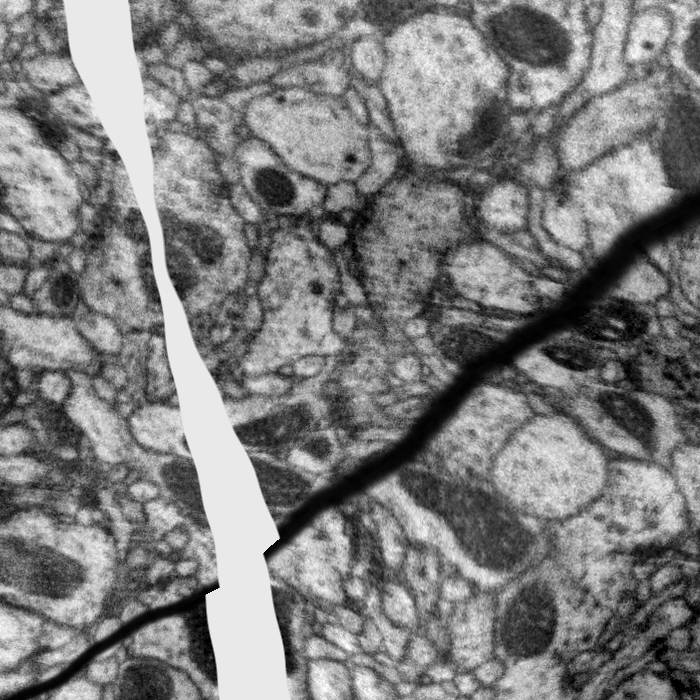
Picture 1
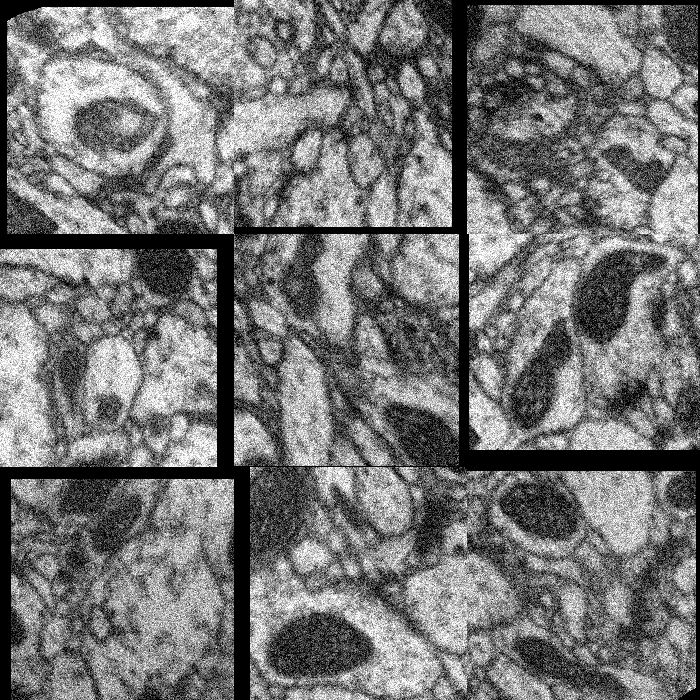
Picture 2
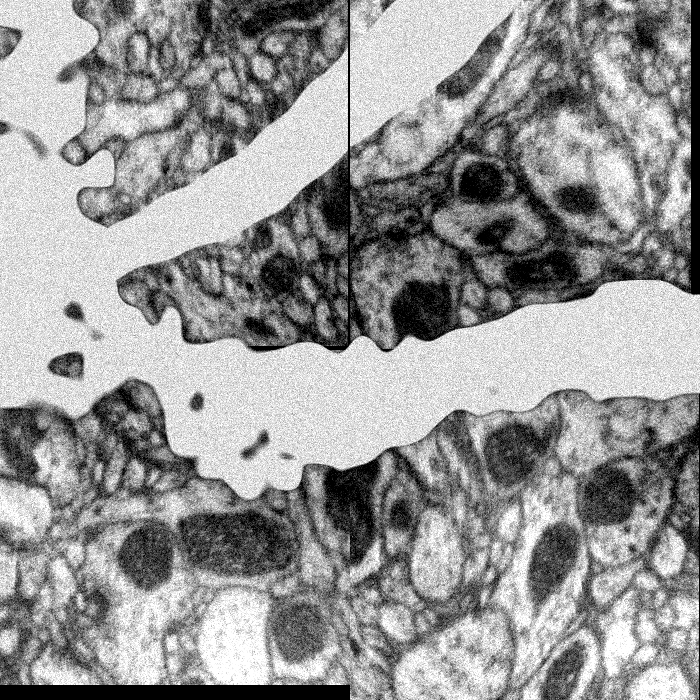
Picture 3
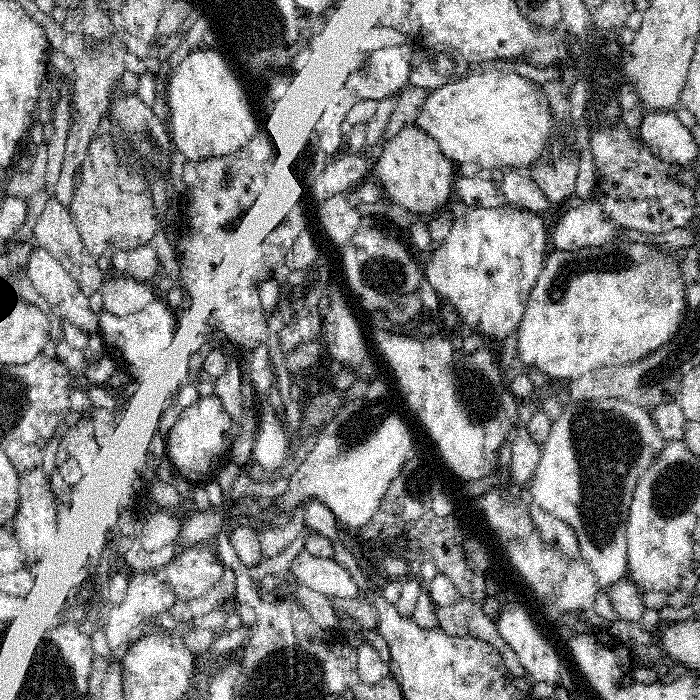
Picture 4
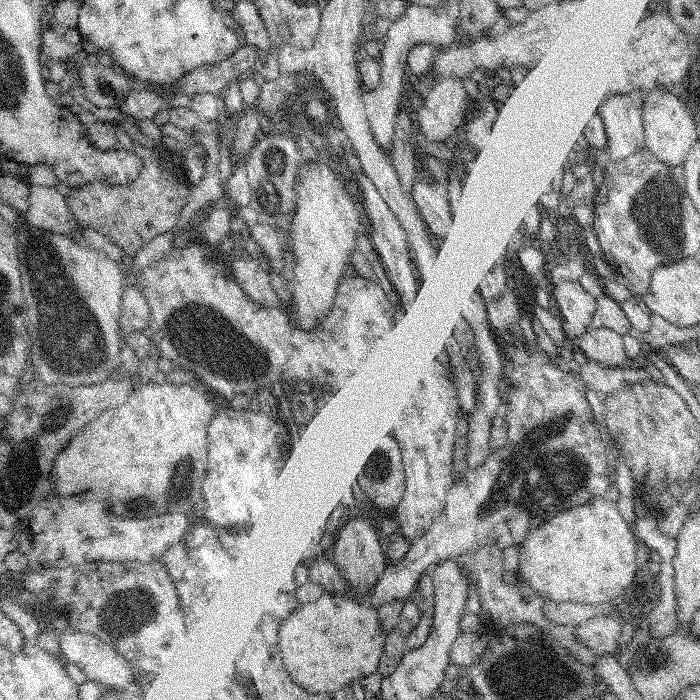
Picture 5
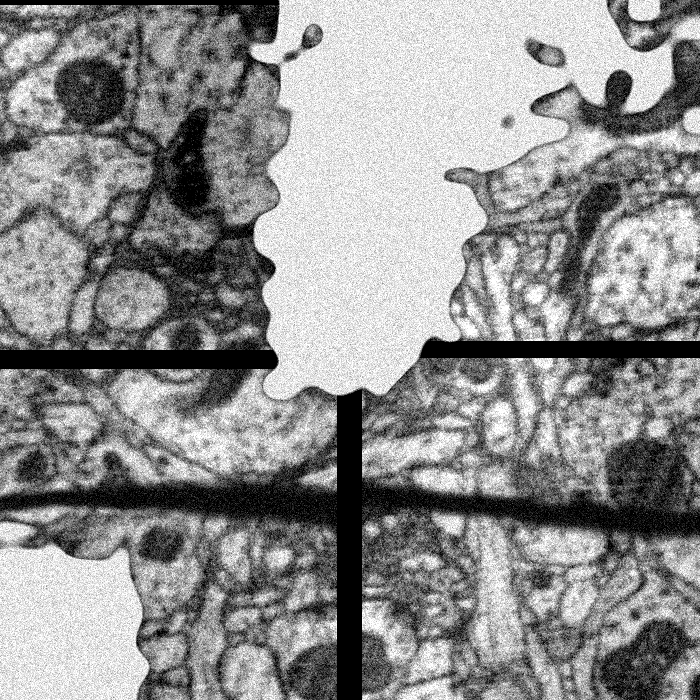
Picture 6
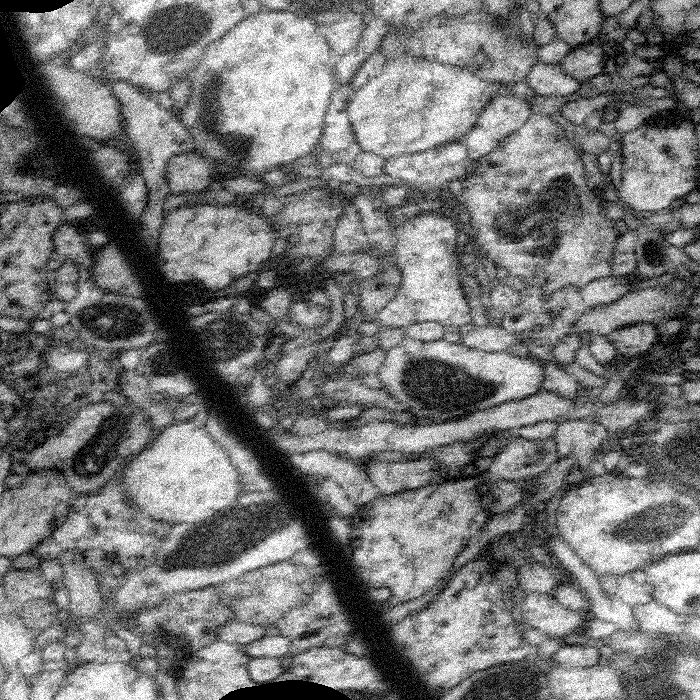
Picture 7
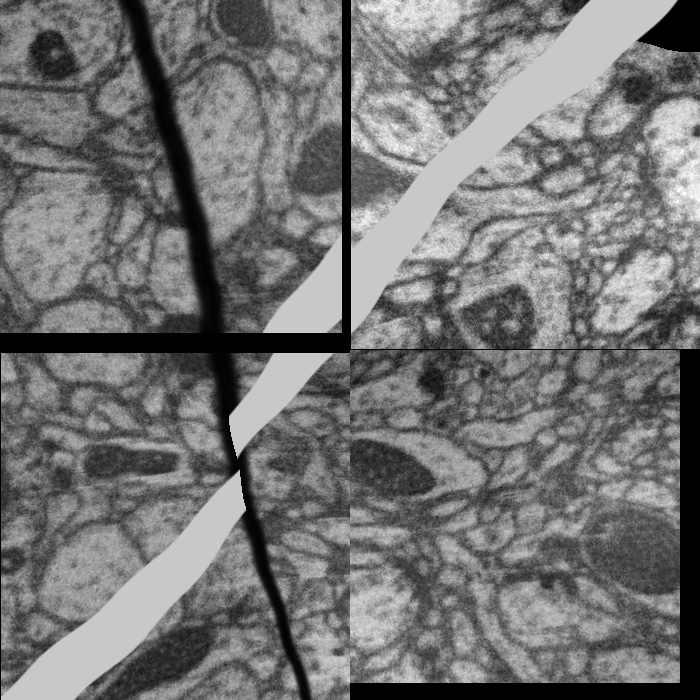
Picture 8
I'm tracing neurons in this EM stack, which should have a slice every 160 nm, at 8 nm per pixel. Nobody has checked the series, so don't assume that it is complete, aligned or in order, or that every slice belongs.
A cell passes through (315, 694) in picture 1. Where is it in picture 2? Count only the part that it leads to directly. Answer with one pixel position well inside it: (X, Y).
(679, 206)

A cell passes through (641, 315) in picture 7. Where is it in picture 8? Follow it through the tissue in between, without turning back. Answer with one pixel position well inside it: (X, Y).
(522, 431)

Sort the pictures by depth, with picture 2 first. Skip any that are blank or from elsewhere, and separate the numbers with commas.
2, 3, 6, 5, 4, 8, 7, 1

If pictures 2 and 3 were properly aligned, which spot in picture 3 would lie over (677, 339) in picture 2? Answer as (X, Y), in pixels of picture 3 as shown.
(116, 637)

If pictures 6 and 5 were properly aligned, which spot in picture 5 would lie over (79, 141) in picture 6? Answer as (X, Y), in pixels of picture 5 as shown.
(190, 605)

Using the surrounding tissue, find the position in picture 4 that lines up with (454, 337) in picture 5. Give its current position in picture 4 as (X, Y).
(298, 341)

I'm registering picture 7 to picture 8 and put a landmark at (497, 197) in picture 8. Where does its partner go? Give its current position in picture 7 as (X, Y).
(509, 86)

